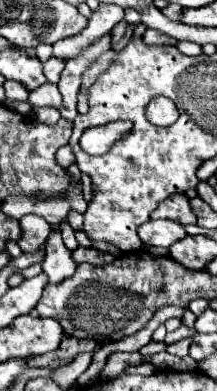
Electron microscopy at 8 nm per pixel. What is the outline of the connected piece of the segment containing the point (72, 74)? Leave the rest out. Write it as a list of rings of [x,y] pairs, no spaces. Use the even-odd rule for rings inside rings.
[[[106,33],[98,41],[94,41],[90,47],[86,47],[80,55],[76,55],[74,59],[68,59],[68,63],[66,63],[64,71],[62,71],[62,79],[58,83],[60,93],[64,97],[62,109],[60,109],[62,117],[74,119],[78,115],[78,111],[76,111],[76,95],[78,95],[78,89],[80,89],[80,77],[88,69],[88,65],[94,63],[94,59],[98,55],[102,55],[104,51],[110,49],[110,45],[112,45],[112,33]]]

